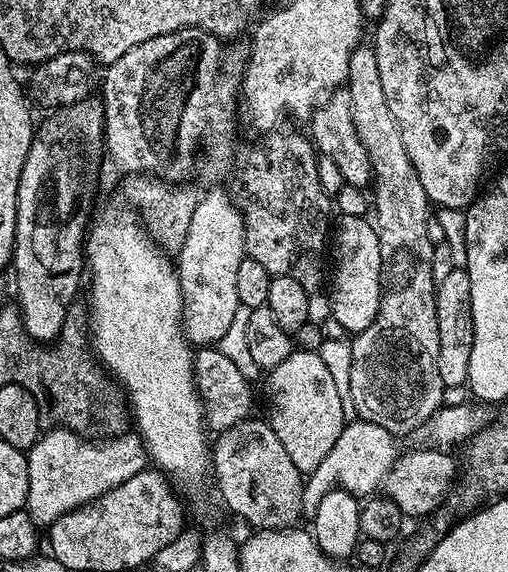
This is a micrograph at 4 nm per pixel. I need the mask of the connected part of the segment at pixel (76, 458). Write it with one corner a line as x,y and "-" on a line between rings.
54,427
41,434
34,446
27,451
27,472
29,474
29,486
27,489
27,501
25,511
29,519
38,527
49,527
55,520
60,519
65,513
82,507
92,502
98,496
105,495
110,489
117,488
130,477
147,470
148,458
144,443
139,432
126,431
121,435
115,435
106,440
88,440
79,432
68,428

